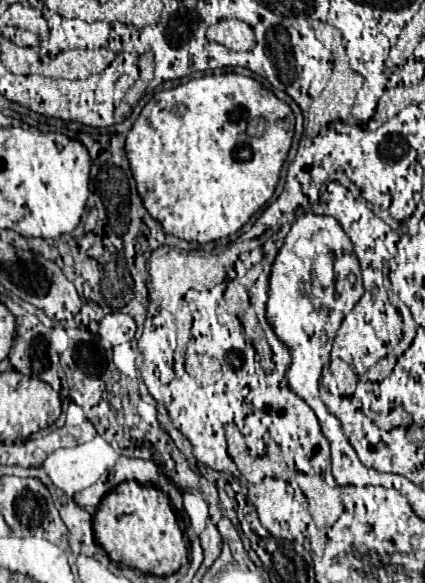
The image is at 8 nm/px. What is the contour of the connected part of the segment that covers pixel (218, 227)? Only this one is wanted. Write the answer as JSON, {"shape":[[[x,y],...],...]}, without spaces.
{"shape":[[[228,72],[228,74],[208,74],[208,76],[202,76],[202,78],[192,78],[186,84],[180,84],[176,88],[154,94],[154,98],[144,106],[144,110],[140,112],[132,130],[128,132],[126,154],[128,154],[128,160],[130,160],[132,174],[138,182],[138,192],[144,200],[144,206],[152,214],[152,218],[156,218],[164,226],[164,232],[168,232],[172,236],[178,236],[178,238],[184,238],[188,242],[204,244],[204,242],[218,240],[218,238],[224,238],[224,236],[230,236],[230,234],[238,232],[252,218],[254,212],[258,212],[262,206],[265,206],[272,199],[276,184],[278,184],[278,178],[280,178],[282,164],[284,164],[284,160],[288,156],[288,150],[292,146],[292,138],[294,138],[294,114],[292,114],[290,106],[286,102],[282,102],[280,98],[276,98],[274,92],[266,90],[254,78]]]}

